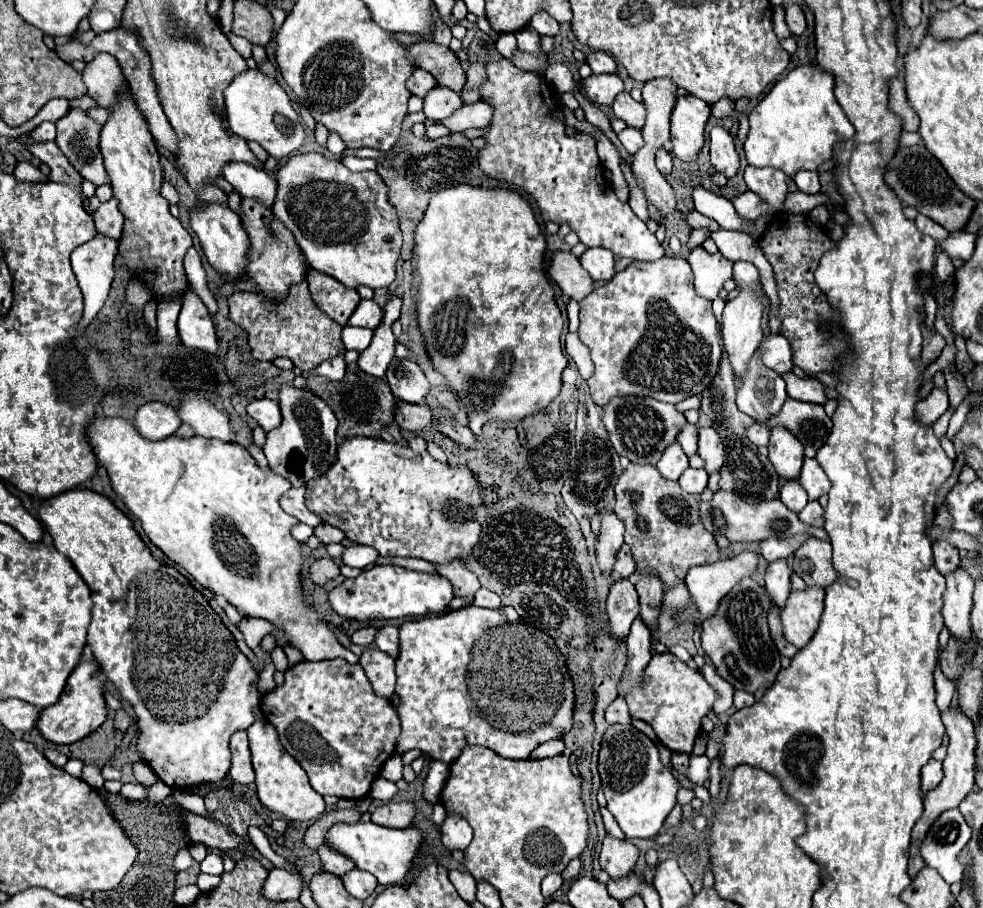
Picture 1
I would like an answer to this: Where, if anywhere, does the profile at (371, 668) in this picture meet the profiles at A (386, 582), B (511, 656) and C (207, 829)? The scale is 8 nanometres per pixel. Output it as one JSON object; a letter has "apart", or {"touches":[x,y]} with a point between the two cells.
{"A":"apart","B":{"touches":[395,675]},"C":"apart"}

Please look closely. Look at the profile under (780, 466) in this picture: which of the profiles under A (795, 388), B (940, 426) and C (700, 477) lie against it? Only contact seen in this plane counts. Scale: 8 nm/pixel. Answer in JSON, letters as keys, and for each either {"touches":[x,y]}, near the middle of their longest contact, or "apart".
{"A":"apart","B":"apart","C":"apart"}

